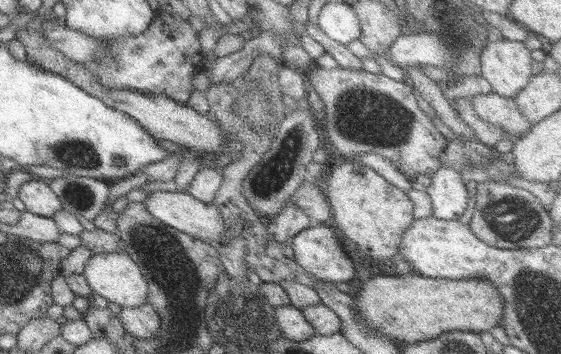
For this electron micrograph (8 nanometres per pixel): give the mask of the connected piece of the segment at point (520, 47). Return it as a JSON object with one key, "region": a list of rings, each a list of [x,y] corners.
{"region":[[[488,42],[480,53],[481,73],[497,95],[513,98],[527,85],[535,53],[523,42]]]}

